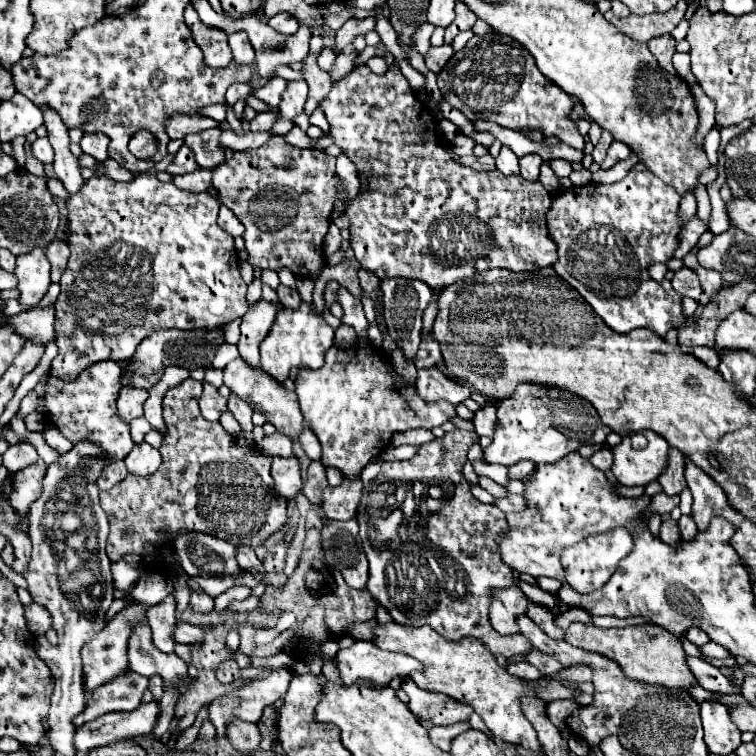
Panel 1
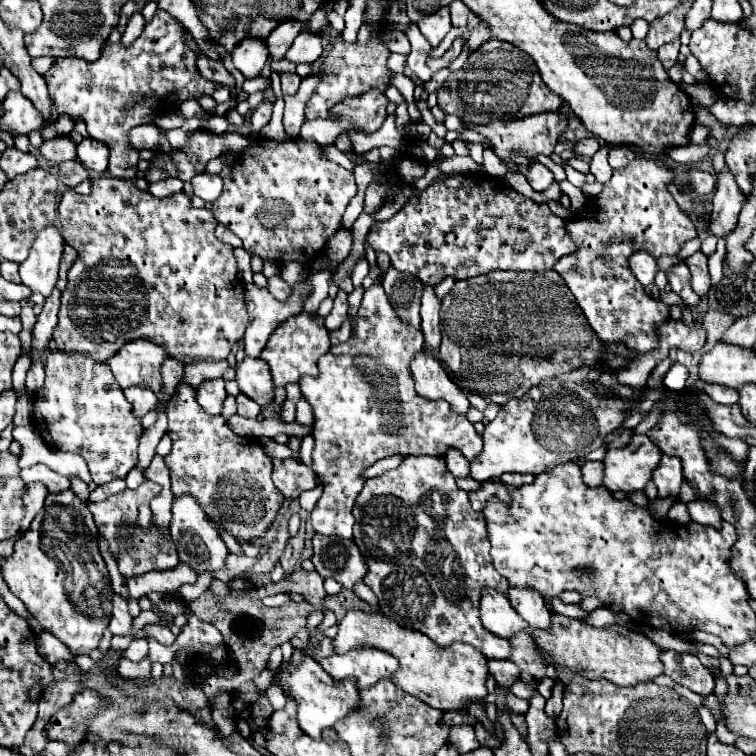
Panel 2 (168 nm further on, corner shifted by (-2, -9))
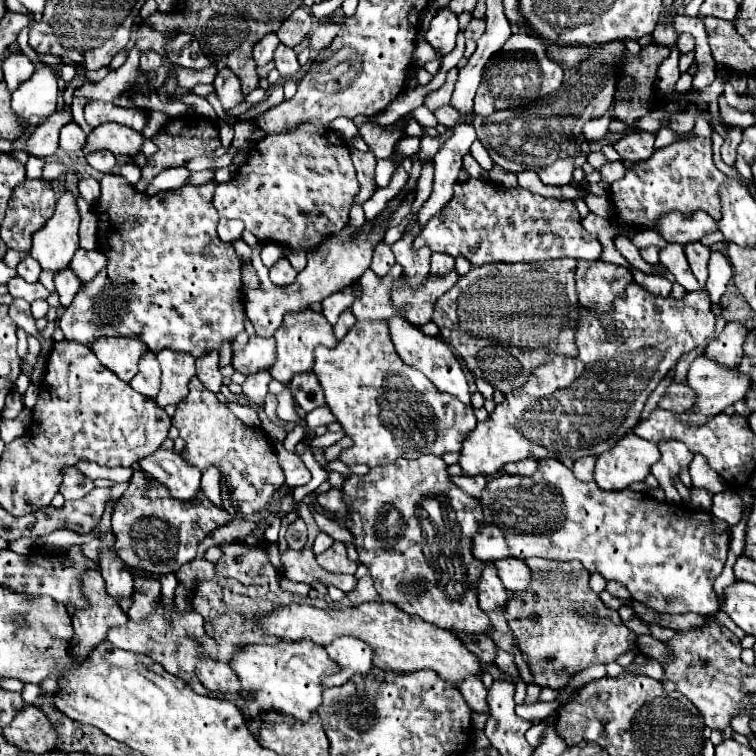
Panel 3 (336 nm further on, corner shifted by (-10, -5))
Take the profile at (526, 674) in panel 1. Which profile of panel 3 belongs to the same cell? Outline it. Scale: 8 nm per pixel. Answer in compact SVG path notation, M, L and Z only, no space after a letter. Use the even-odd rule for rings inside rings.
M480 676L467 677L460 683L458 689L473 711L488 712L488 702L486 702L488 690L484 688Z

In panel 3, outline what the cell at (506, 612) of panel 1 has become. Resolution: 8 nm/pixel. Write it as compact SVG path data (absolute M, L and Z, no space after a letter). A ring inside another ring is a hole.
M486 562L486 570L482 572L482 578L478 582L478 602L480 602L480 608L484 612L502 610L506 600L508 600L508 594L506 594L506 588L502 586L502 580L498 578L498 574L494 570L494 564Z

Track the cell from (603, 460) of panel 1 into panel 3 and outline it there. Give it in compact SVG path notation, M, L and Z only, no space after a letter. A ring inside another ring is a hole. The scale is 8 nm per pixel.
M586 456L586 458L578 458L574 460L574 466L572 466L572 472L578 480L584 480L584 482L590 482L594 478L594 462L596 458L594 456Z

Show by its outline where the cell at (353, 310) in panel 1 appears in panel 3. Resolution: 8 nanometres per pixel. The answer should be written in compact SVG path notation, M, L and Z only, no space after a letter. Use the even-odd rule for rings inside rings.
M350 288L338 290L338 292L330 294L330 298L324 298L324 300L322 300L322 314L324 314L324 318L334 326L336 320L340 318L340 314L342 314L346 308L350 308L352 302L354 302L354 298L352 298Z

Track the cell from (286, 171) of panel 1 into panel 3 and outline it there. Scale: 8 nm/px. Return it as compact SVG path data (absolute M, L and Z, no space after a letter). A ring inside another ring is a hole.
M312 124L296 126L284 134L266 136L248 152L248 160L234 172L234 178L216 186L214 208L224 218L238 218L258 240L274 240L294 250L314 250L328 234L342 230L348 224L348 214L358 192L358 180L350 150L338 132Z

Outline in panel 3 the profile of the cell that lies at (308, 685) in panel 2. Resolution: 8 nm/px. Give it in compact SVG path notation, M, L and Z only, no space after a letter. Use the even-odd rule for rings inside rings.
M310 638L288 642L280 640L278 644L250 644L232 656L230 668L240 680L240 692L248 702L250 712L260 710L278 710L300 720L308 720L312 712L322 702L322 676L336 674L338 666L330 662L326 650Z

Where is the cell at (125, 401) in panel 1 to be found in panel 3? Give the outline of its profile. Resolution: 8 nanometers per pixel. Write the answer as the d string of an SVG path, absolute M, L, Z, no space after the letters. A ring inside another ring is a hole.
M142 354L142 362L138 366L138 374L130 380L130 386L146 398L156 398L160 384L160 366L156 354Z

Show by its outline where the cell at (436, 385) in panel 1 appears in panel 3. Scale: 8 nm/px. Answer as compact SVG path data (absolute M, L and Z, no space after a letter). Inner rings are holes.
M392 316L388 318L388 330L390 330L390 338L396 346L398 356L412 368L420 370L440 392L452 394L458 400L462 400L464 404L470 404L470 388L468 388L468 380L464 376L464 370L460 366L460 360L456 358L456 354L452 352L452 348L442 342L440 338L432 338L426 336L418 326L410 324L406 318L402 316Z

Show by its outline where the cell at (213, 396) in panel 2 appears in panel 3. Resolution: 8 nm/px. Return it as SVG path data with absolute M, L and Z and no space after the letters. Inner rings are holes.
M210 350L210 354L204 354L196 360L196 372L200 382L212 390L218 392L222 386L222 374L218 370L218 350Z

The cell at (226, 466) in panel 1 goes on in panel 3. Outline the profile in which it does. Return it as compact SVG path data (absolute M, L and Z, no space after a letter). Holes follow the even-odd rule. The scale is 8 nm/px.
M198 378L190 380L190 392L186 400L176 406L172 426L180 430L180 436L186 442L186 448L180 452L186 462L198 466L200 470L216 466L222 474L226 474L230 496L238 514L250 518L258 510L266 508L274 492L284 484L276 452L266 436L262 436L262 430L244 426L224 403L216 400L216 396L198 382Z

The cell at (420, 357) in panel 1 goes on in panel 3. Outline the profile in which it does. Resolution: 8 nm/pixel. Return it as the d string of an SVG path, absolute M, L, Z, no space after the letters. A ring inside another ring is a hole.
M432 252L432 274L446 274L454 268L454 258L450 254Z

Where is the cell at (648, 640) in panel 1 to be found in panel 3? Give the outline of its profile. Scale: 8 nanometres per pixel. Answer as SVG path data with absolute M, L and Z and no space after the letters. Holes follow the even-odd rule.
M528 558L526 564L532 568L530 590L526 594L510 594L504 612L516 646L526 656L534 684L558 690L574 668L588 668L598 662L610 664L636 646L636 634L624 626L618 612L606 608L600 596L590 590L590 572L582 562Z

